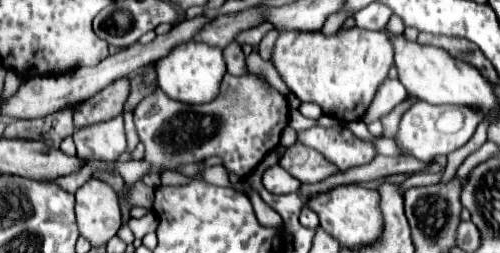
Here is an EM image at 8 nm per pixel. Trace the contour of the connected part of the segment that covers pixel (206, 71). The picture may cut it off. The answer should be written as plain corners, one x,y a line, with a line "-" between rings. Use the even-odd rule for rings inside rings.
203,42
179,44
177,48
173,48
173,52
169,52
169,56
157,62
157,76
159,76
157,82
163,88
163,92
167,96
173,96
173,100
187,104
205,104
213,100
219,92
223,74
225,74
223,50

